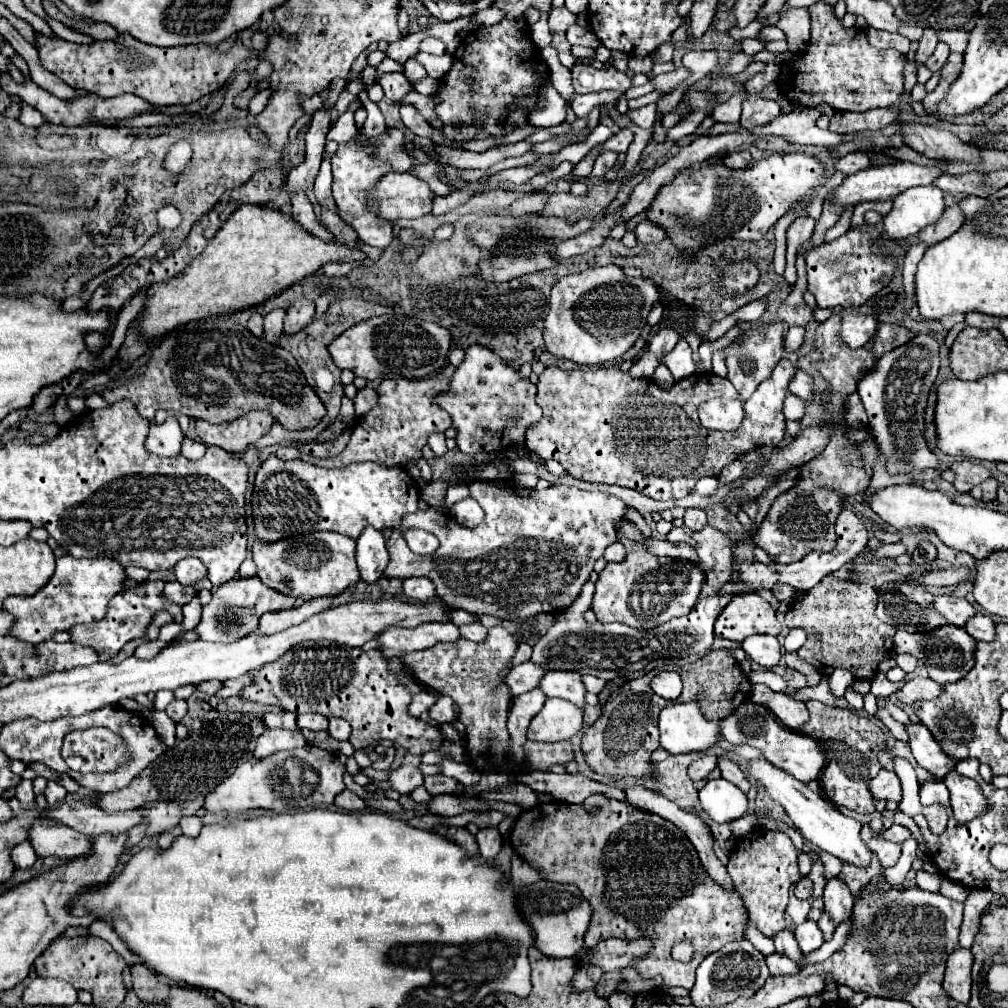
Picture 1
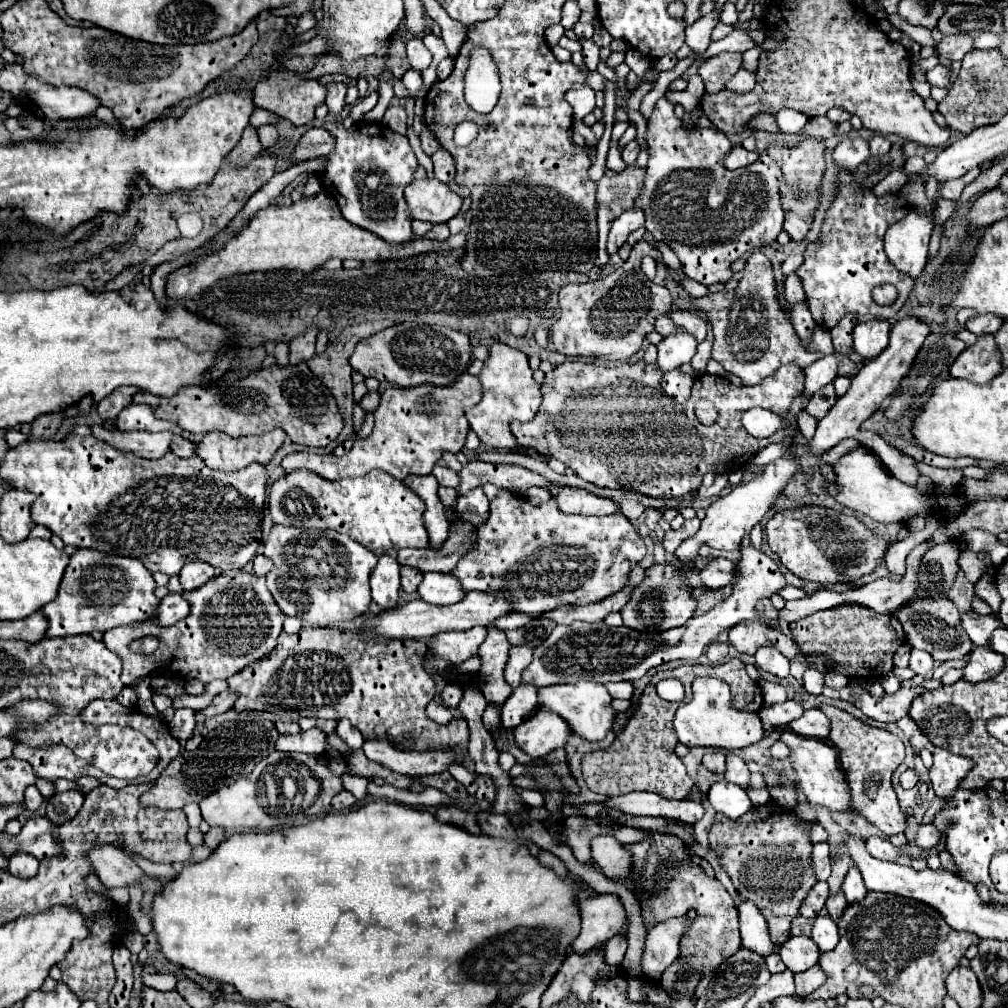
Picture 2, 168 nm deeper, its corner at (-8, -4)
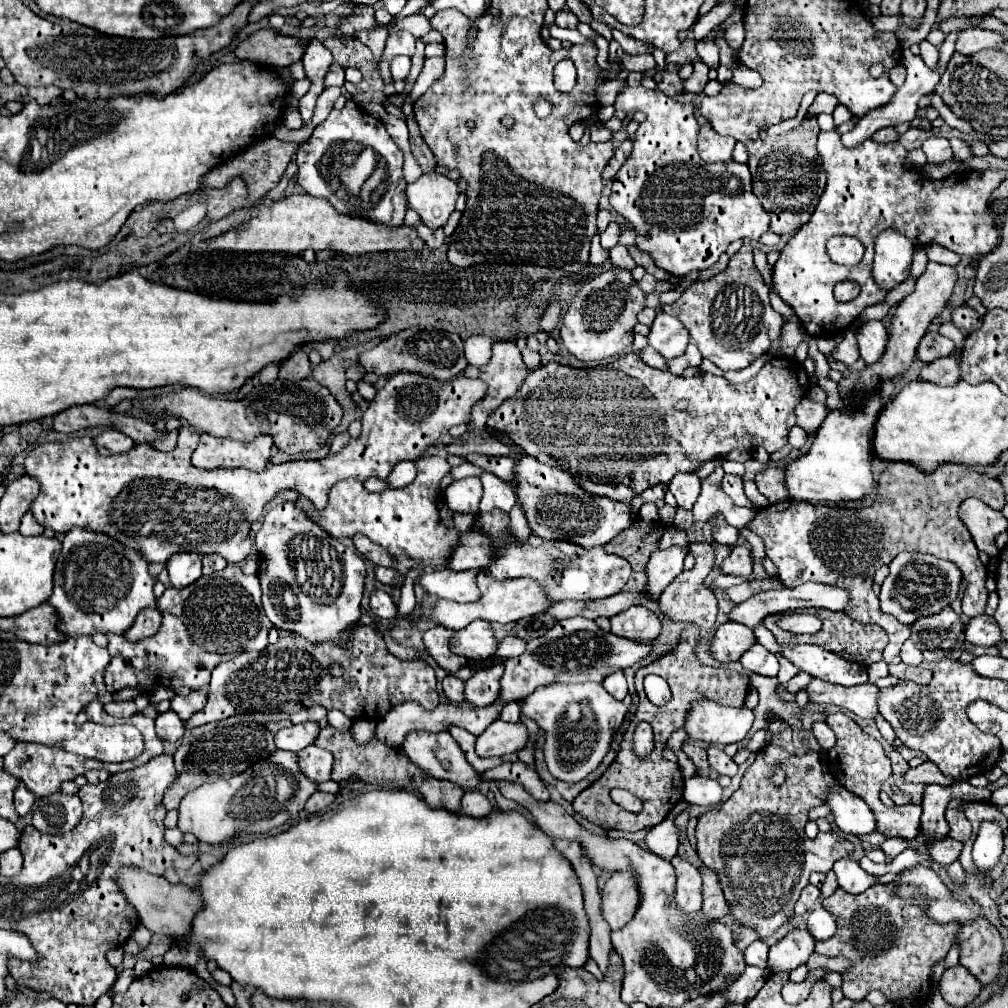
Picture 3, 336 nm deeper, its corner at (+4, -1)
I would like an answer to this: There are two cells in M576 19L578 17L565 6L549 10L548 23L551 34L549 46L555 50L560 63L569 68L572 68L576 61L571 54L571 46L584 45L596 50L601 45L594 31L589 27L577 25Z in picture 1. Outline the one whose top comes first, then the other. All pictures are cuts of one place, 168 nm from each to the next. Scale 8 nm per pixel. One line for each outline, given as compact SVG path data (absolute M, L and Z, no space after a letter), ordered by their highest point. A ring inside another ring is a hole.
M565 6L549 10L548 23L551 34L549 46L552 46L553 50L555 50L560 63L569 68L572 68L575 64L576 58L571 54L570 43L567 43L566 30L576 24L576 19L578 17L568 11Z
M572 25L566 30L567 43L573 45L584 45L584 47L591 47L596 50L601 41L598 40L598 36L589 27L582 27L580 25Z

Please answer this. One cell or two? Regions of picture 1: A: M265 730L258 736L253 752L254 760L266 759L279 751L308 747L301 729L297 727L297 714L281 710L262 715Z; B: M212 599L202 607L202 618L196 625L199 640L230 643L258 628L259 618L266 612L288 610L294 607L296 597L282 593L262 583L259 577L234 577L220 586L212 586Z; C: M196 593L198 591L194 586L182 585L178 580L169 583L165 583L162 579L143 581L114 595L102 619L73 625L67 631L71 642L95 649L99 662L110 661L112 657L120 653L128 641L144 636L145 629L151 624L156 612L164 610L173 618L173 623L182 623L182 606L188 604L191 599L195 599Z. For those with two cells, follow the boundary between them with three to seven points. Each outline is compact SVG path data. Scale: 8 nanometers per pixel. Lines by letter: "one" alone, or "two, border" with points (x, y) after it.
A: two, border (265, 728), (281, 728), (297, 729)
B: one
C: two, border (165, 583), (161, 593), (168, 600), (181, 606)

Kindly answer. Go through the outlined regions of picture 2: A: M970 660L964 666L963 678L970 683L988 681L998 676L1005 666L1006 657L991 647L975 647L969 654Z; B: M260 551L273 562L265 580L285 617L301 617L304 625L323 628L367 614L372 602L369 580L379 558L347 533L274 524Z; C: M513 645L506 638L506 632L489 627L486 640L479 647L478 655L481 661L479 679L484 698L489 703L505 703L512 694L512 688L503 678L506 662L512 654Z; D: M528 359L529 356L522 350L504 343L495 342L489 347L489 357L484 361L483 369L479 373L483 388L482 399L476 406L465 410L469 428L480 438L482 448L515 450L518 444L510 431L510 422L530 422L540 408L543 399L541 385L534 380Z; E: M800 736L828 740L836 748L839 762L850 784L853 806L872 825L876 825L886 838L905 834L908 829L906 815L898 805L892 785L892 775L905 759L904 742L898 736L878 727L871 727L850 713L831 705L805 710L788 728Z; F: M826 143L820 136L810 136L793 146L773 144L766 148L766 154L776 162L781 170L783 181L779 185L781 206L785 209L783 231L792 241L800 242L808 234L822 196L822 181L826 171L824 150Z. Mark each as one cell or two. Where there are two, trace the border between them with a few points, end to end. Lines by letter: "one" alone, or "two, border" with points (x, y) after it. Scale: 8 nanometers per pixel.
A: one
B: one
C: one
D: one
E: two, border (820, 707), (830, 722), (828, 739)
F: one

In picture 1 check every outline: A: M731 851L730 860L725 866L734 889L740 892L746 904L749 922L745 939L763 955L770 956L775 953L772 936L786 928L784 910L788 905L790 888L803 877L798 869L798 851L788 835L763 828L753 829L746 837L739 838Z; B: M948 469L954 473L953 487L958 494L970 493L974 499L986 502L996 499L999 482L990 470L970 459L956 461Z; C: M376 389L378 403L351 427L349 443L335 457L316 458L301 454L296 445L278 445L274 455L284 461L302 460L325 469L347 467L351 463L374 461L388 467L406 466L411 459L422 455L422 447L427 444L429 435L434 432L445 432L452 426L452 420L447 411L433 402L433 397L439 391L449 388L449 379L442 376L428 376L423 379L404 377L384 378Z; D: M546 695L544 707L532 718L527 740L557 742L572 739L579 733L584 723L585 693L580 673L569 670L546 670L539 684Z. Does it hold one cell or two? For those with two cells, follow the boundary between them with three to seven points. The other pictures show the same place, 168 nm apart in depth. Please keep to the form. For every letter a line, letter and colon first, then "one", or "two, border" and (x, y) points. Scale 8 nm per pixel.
A: two, border (749, 922), (764, 936), (770, 938)
B: two, border (991, 476), (983, 479), (968, 492)
C: one
D: two, border (547, 698), (565, 698), (582, 708)

